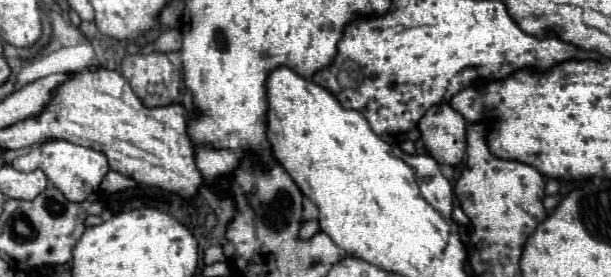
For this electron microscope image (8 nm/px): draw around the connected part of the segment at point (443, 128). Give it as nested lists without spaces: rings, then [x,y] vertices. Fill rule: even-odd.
[[[449,104],[429,108],[419,122],[421,140],[439,164],[457,166],[465,154],[467,120]]]

